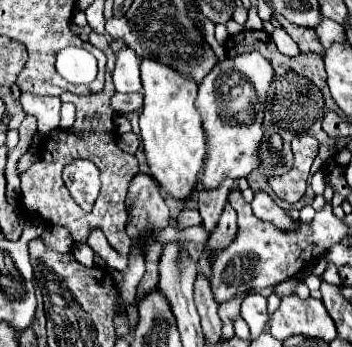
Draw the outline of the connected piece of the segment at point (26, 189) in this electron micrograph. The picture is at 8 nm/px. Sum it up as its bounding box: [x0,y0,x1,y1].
[19,32,139,256]

